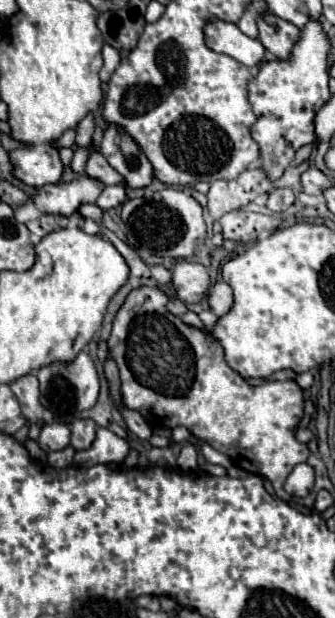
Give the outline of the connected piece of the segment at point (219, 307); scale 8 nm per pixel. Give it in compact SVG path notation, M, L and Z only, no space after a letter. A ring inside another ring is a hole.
M217 281L211 289L209 289L209 305L211 305L211 311L217 315L217 317L223 317L225 313L229 313L229 309L233 307L233 289L223 283L223 281Z

